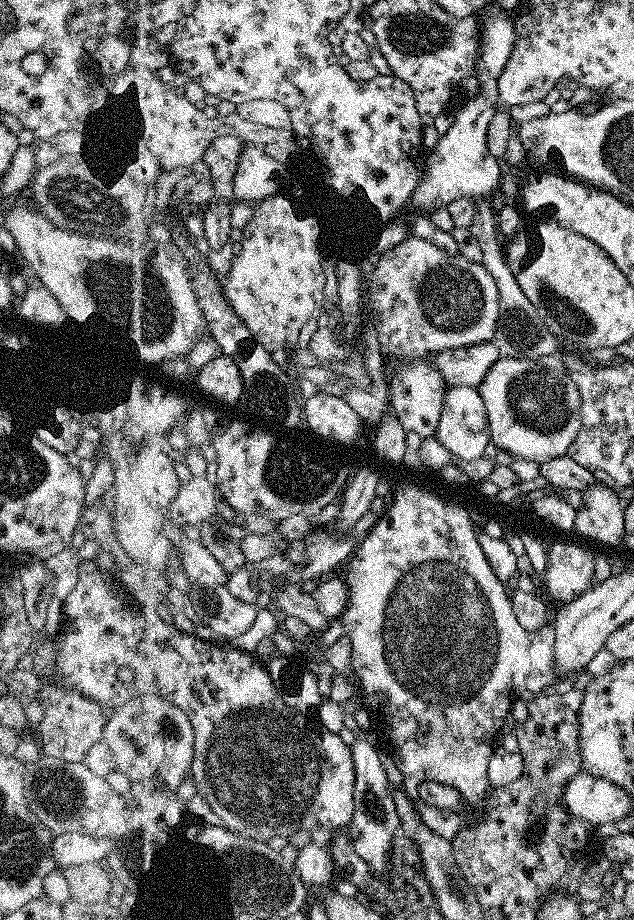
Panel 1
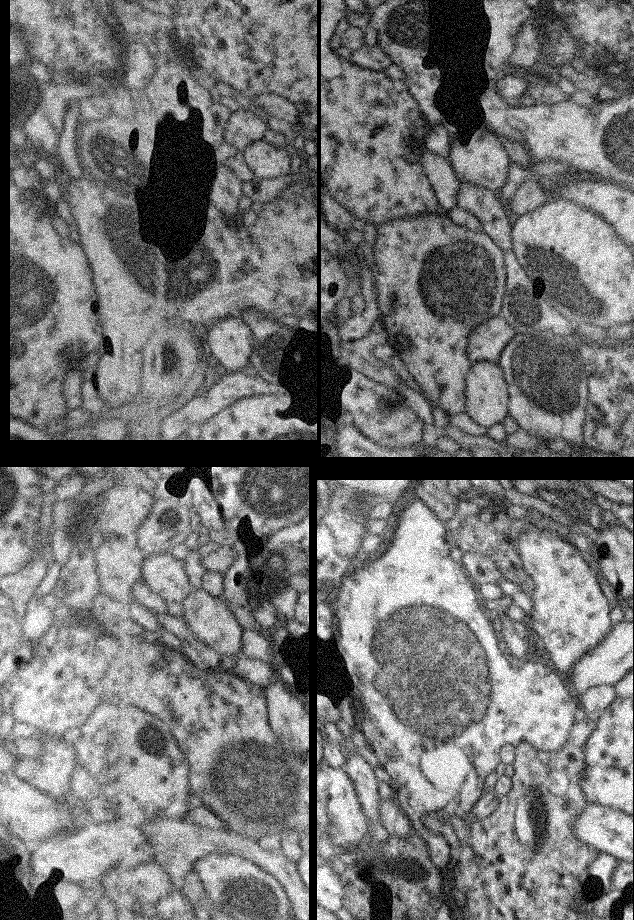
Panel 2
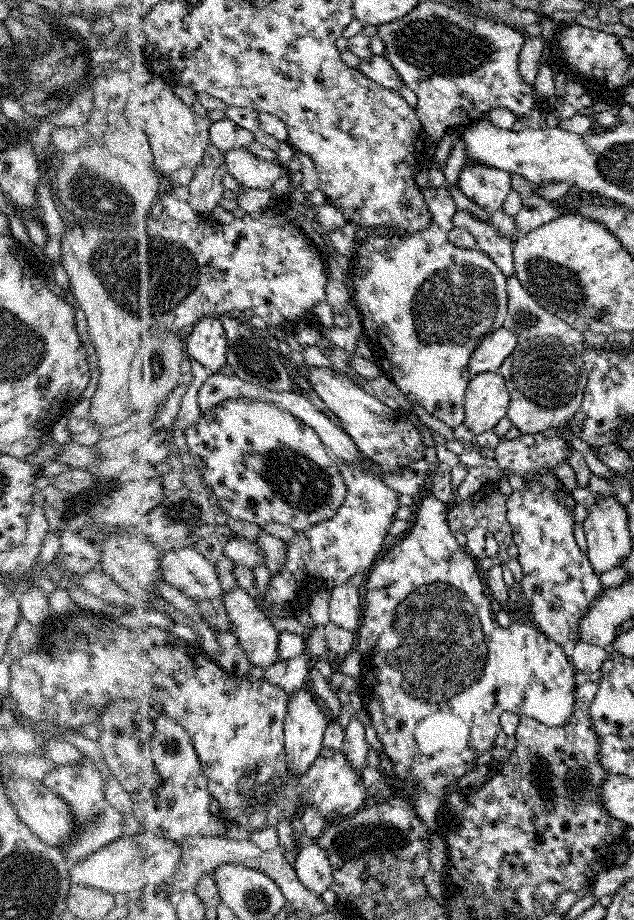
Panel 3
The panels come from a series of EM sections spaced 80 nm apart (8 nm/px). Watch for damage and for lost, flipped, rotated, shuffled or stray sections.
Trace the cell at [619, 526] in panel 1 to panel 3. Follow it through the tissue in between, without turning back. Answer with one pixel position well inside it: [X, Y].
[608, 539]

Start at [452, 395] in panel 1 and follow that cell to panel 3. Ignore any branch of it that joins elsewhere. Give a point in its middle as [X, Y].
[487, 402]

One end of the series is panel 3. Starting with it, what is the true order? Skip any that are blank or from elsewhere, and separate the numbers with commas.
3, 2, 1

